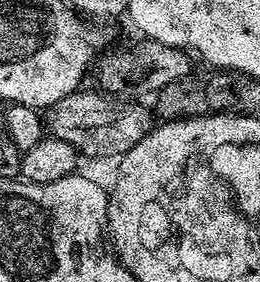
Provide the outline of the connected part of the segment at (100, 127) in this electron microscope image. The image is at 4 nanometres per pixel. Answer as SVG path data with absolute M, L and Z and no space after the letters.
M77 90L66 94L46 112L46 128L62 142L70 142L77 153L85 157L124 156L146 133L154 127L154 116L140 104L128 98L117 98L103 90L84 92Z

